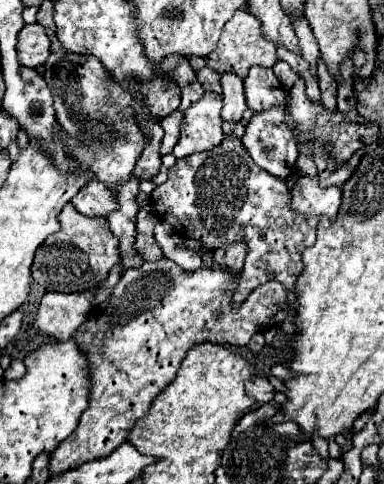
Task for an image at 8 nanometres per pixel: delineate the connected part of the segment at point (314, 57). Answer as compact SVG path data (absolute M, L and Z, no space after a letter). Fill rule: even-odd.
M293 20L293 28L295 28L299 44L301 44L301 56L303 56L303 60L307 60L313 78L317 78L317 62L319 62L317 40L315 40L307 20Z

